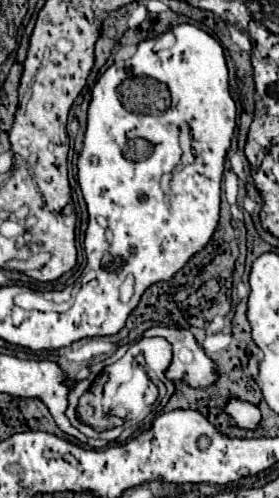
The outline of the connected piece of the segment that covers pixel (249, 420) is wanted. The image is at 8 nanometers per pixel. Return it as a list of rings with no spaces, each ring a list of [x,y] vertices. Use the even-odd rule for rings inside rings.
[[[238,398],[228,400],[226,412],[234,418],[234,422],[236,422],[240,428],[254,430],[254,428],[260,424],[260,410],[258,410],[254,404],[242,402],[242,400],[238,400]]]

